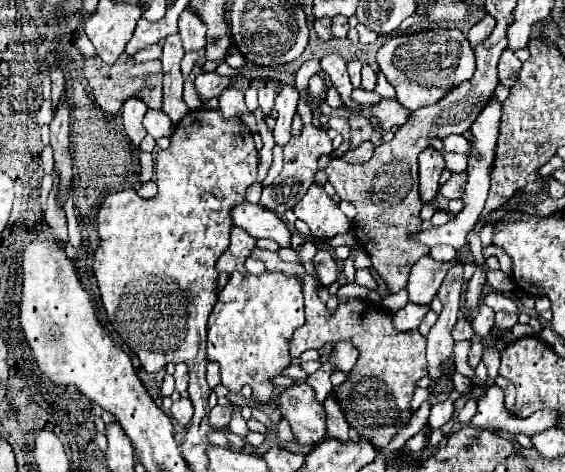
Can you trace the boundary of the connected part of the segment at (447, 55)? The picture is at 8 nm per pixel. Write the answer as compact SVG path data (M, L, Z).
M433 26L425 32L389 38L377 52L377 66L395 88L397 102L413 112L439 102L451 88L469 80L475 72L475 54L461 30Z

